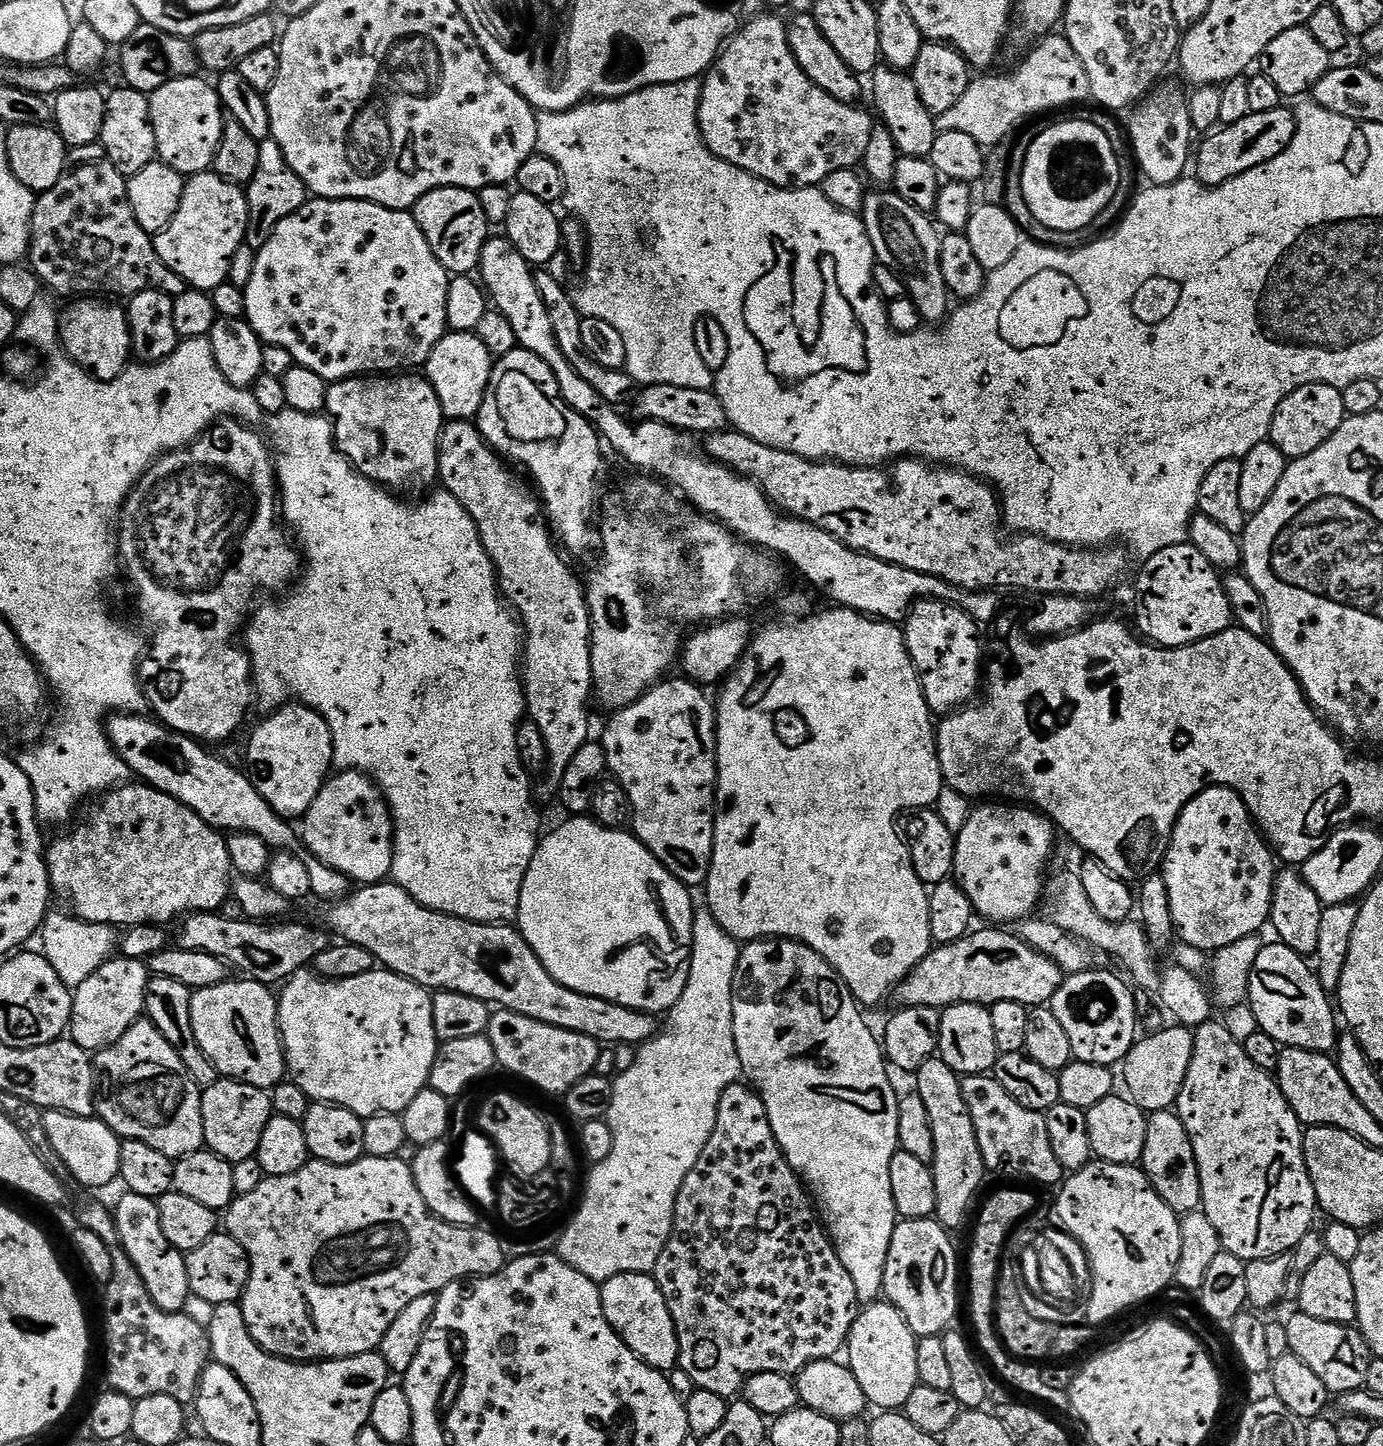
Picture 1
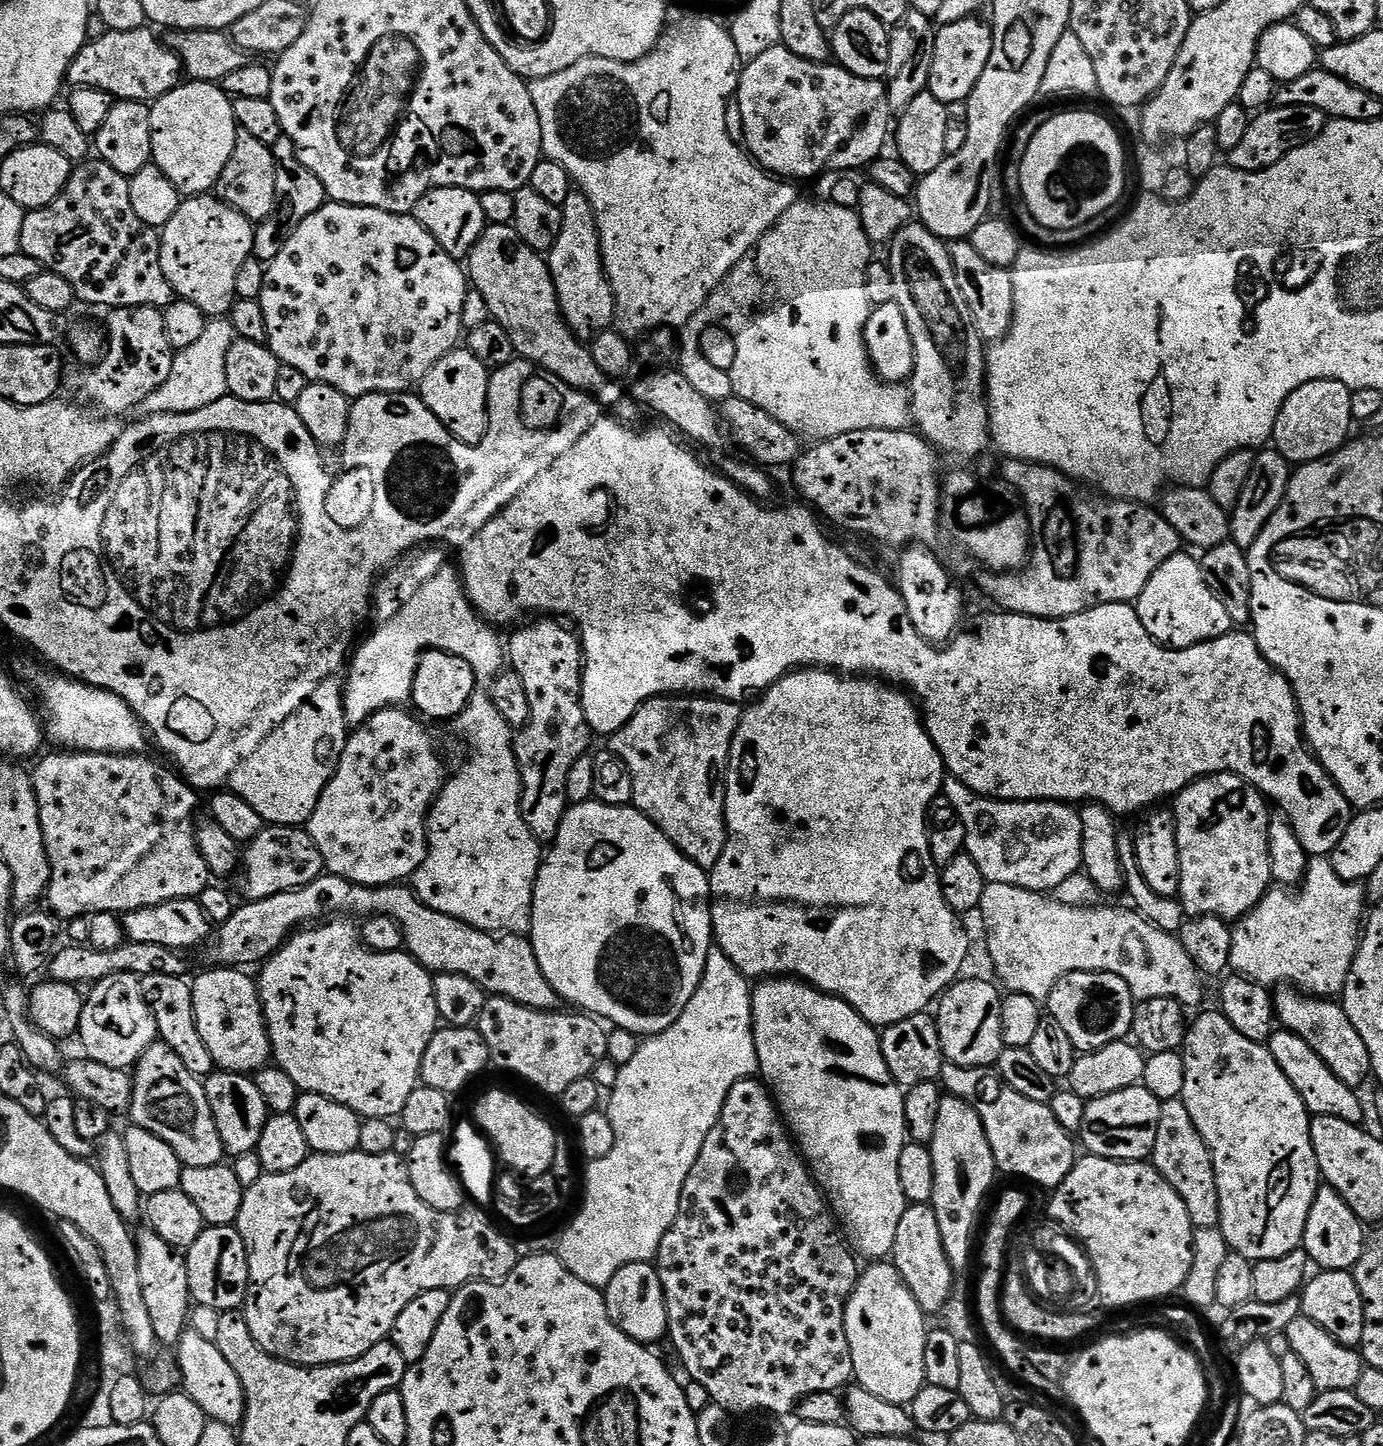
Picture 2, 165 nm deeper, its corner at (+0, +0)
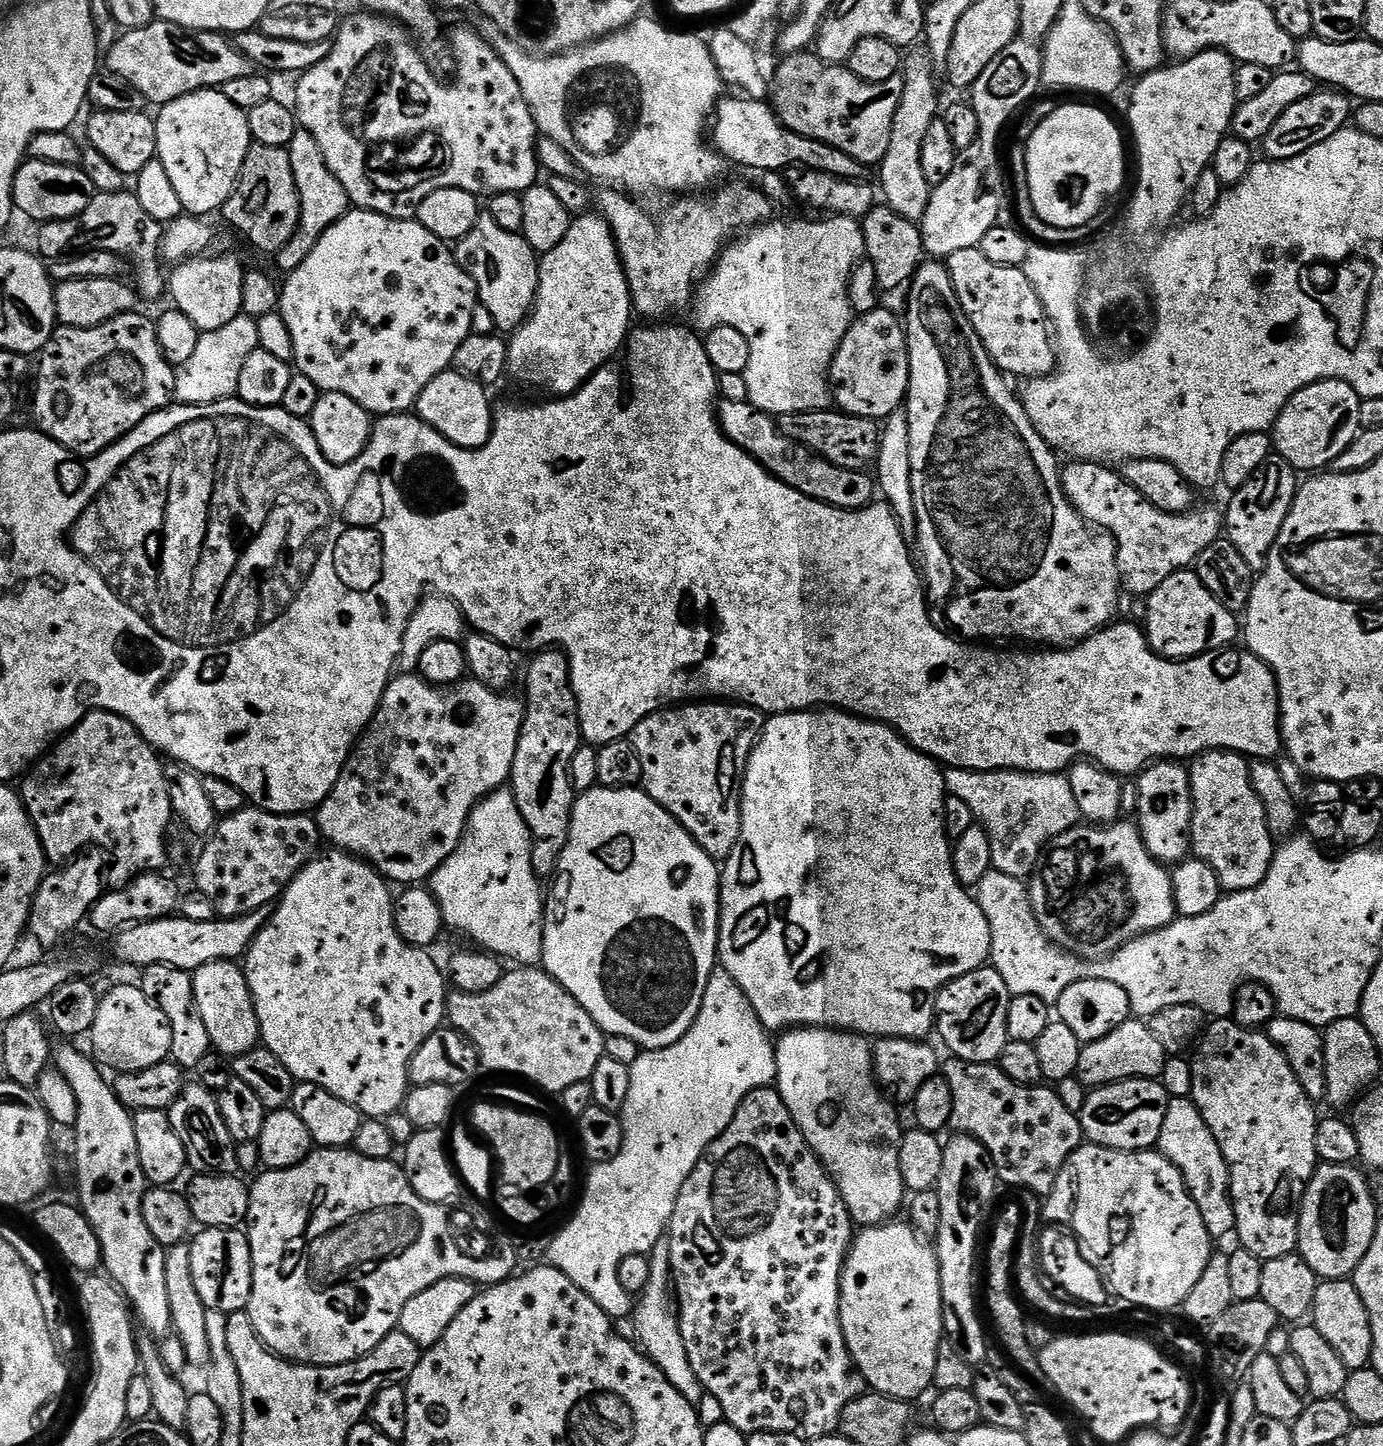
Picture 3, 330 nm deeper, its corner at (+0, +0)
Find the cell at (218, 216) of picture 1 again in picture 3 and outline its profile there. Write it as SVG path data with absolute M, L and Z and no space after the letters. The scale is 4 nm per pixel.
M205 254L175 265L166 280L166 292L174 303L175 311L186 314L200 332L222 330L242 315L242 278L246 268L232 256Z

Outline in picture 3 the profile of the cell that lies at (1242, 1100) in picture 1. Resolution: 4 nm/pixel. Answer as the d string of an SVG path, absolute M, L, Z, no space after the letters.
M1216 1018L1211 1023L1203 1029L1202 1035L1194 1048L1196 1057L1191 1057L1190 1060L1192 1065L1192 1094L1190 1099L1198 1106L1202 1118L1206 1118L1206 1126L1210 1126L1210 1134L1214 1134L1214 1142L1218 1142L1218 1146L1226 1158L1226 1166L1230 1174L1234 1218L1236 1219L1235 1239L1240 1239L1237 1240L1239 1247L1250 1250L1250 1254L1254 1254L1262 1261L1291 1256L1297 1251L1300 1239L1300 1202L1304 1199L1304 1192L1318 1167L1316 1154L1318 1115L1316 1116L1315 1110L1312 1109L1315 1108L1314 1101L1306 1094L1306 1090L1302 1090L1302 1082L1298 1082L1294 1070L1290 1070L1290 1062L1286 1062L1280 1047L1263 1031L1243 1028L1242 1025L1236 1024L1236 1021L1232 1018Z

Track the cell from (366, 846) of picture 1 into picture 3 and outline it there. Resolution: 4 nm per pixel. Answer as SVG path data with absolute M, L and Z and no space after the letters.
M419 674L400 675L397 675L386 686L382 694L382 702L376 708L374 718L368 723L363 736L357 740L355 748L349 754L338 782L332 787L326 799L321 802L319 808L315 809L314 819L320 828L321 837L327 843L329 840L332 843L329 845L333 849L349 852L351 856L367 860L381 876L392 882L397 880L400 886L416 886L431 878L434 870L438 870L438 866L442 866L442 862L446 862L446 858L450 858L452 851L460 845L460 840L464 836L464 827L468 824L470 814L475 810L476 805L484 797L497 792L509 783L514 766L514 754L518 750L518 738L524 721L524 706L517 697L515 700L514 697L508 696L512 694L495 692L482 686L482 682L471 678L464 678L449 687L437 687Z

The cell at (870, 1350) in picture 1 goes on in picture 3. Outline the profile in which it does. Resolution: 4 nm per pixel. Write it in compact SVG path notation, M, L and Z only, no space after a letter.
M885 1222L865 1227L855 1233L852 1249L848 1251L848 1260L844 1263L844 1273L840 1279L840 1321L844 1337L848 1343L848 1349L852 1355L852 1360L860 1373L864 1375L865 1385L873 1393L882 1396L893 1396L896 1400L915 1401L915 1396L923 1394L927 1388L933 1387L934 1362L938 1362L938 1346L945 1339L944 1335L944 1315L942 1314L942 1290L940 1289L940 1263L936 1257L935 1247L928 1244L923 1235L912 1227L911 1223L896 1224L897 1222Z

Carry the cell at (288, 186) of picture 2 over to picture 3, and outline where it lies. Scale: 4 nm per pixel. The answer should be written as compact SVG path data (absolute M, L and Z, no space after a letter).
M298 130L294 138L288 144L290 154L290 170L294 170L294 186L298 186L298 198L300 199L300 228L294 230L294 236L286 246L282 246L280 252L275 253L276 268L280 274L287 274L298 270L302 262L306 262L310 250L318 246L318 238L334 222L338 222L350 210L350 201L346 190L342 190L342 182L330 174L330 166L326 166L326 158L322 158L322 150L318 150L318 142L310 133Z

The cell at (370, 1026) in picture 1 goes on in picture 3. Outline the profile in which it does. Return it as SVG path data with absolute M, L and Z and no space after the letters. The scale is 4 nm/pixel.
M328 850L324 857L314 858L285 888L283 896L275 905L276 913L267 917L266 923L254 942L248 948L248 955L243 961L244 976L252 991L252 1001L260 1023L260 1039L263 1047L276 1055L278 1062L290 1070L290 1074L298 1082L322 1086L322 1090L330 1090L334 1098L342 1098L342 1102L350 1102L358 1109L361 1117L383 1118L401 1111L404 1098L410 1091L408 1083L408 1067L410 1058L441 1027L446 1020L446 976L438 965L432 961L432 952L416 948L400 937L394 926L394 892L391 892L389 881L381 876L367 860L351 856L349 852Z

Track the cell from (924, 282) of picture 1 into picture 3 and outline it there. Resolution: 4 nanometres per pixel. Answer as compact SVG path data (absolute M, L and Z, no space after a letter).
M940 262L921 263L907 285L908 320L906 331L909 352L909 388L906 411L910 426L910 466L912 467L912 489L916 507L916 539L920 544L918 560L922 565L922 580L926 585L926 599L931 611L938 617L939 627L965 642L996 642L992 640L1025 640L1028 646L1051 646L1062 648L1080 643L1093 636L1101 628L1107 628L1117 619L1116 607L1120 604L1122 589L1120 575L1116 569L1116 540L1104 530L1093 530L1076 513L1075 506L1068 500L1060 481L1061 465L1056 465L1057 453L1041 436L1026 414L1021 397L1012 393L1005 373L997 368L984 344L978 338L970 318L958 302L954 282L947 267Z

